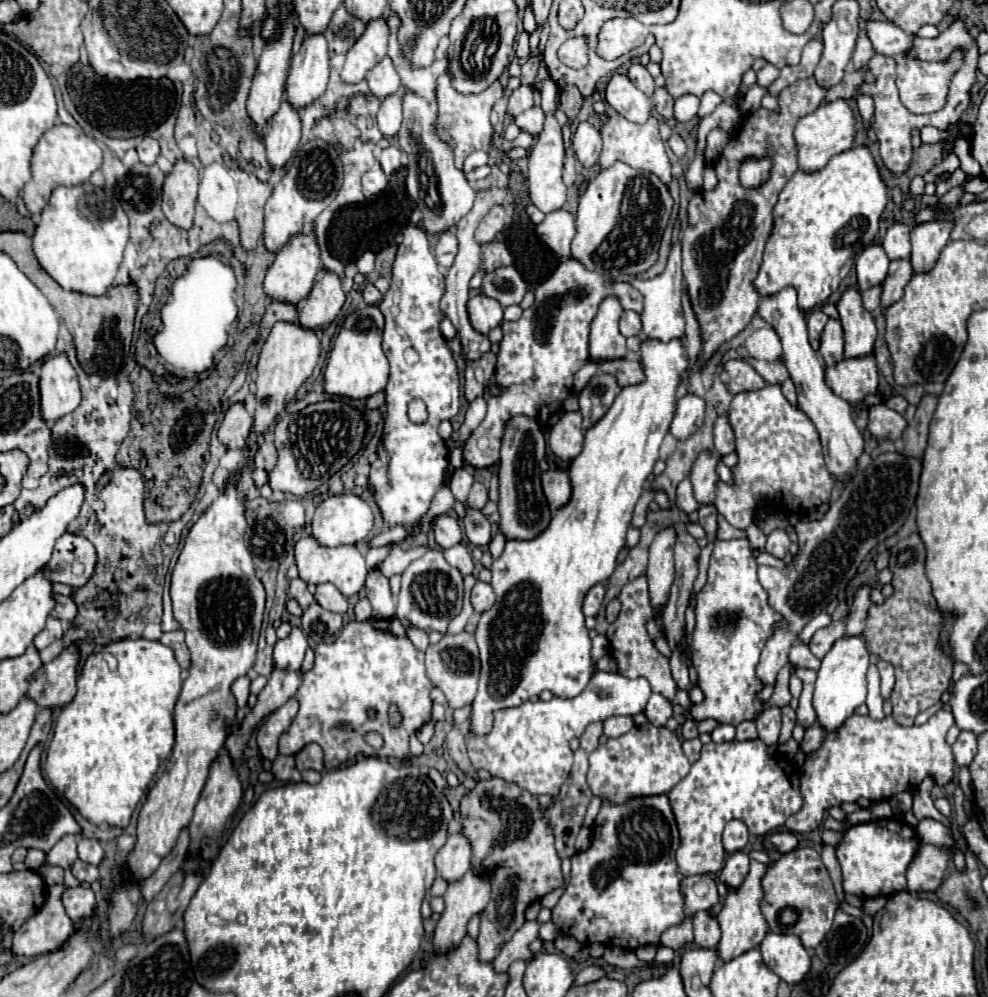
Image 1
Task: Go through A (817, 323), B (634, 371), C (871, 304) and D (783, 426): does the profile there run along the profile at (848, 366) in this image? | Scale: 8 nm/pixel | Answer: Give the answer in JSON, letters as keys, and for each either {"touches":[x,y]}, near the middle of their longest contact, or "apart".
{"A":"apart","B":"apart","C":"apart","D":"apart"}

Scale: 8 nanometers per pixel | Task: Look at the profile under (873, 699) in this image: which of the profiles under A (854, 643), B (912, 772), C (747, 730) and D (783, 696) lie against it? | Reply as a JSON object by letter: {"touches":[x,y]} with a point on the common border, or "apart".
{"A":{"touches":[866,683]},"B":{"touches":[876,719]},"C":"apart","D":"apart"}

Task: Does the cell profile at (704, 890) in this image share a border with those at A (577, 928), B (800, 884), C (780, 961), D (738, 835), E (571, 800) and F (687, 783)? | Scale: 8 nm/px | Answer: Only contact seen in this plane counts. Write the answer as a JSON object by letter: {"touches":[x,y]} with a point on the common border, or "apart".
{"A":{"touches":[683,897]},"B":"apart","C":"apart","D":"apart","E":"apart","F":{"touches":[699,874]}}

